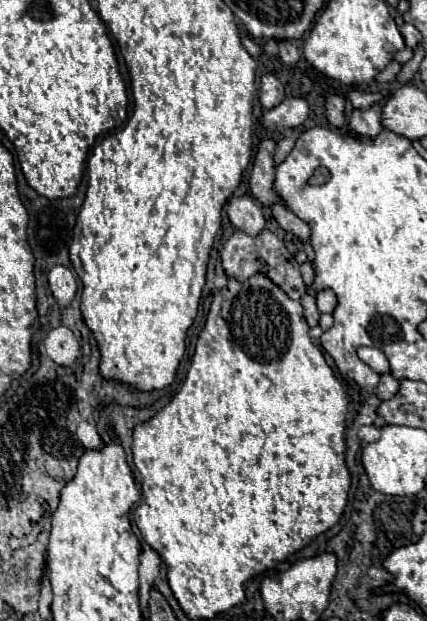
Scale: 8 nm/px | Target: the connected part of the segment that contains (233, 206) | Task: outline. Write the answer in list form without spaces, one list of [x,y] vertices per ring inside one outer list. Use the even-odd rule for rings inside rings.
[[[250,196],[230,198],[226,204],[226,212],[228,212],[230,222],[238,230],[244,230],[248,234],[258,234],[266,226],[260,204],[256,200],[252,200]]]

